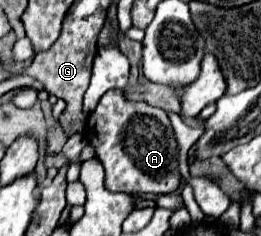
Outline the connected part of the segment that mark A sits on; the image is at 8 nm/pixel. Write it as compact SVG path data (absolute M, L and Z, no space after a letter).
M111 89L107 91L97 109L87 117L87 139L95 147L97 159L105 167L105 187L109 191L123 191L123 193L171 193L179 187L181 175L177 173L177 141L173 135L173 127L167 119L167 113L159 107L153 107L145 101L129 101L125 99L123 91Z

